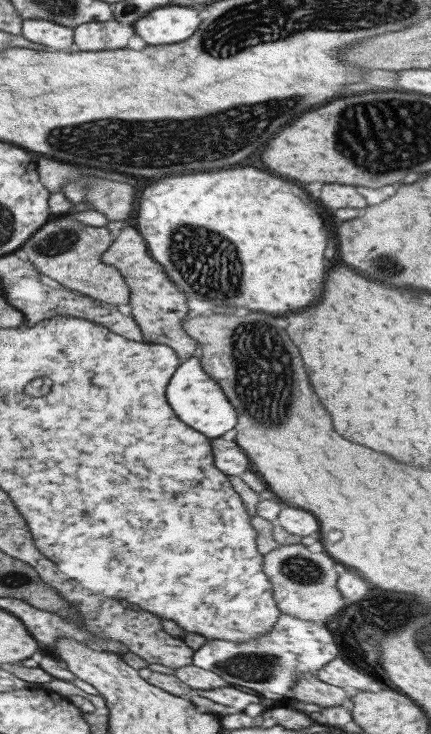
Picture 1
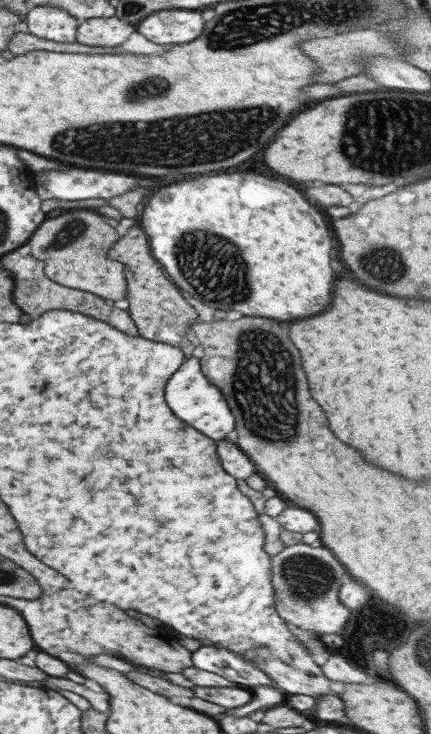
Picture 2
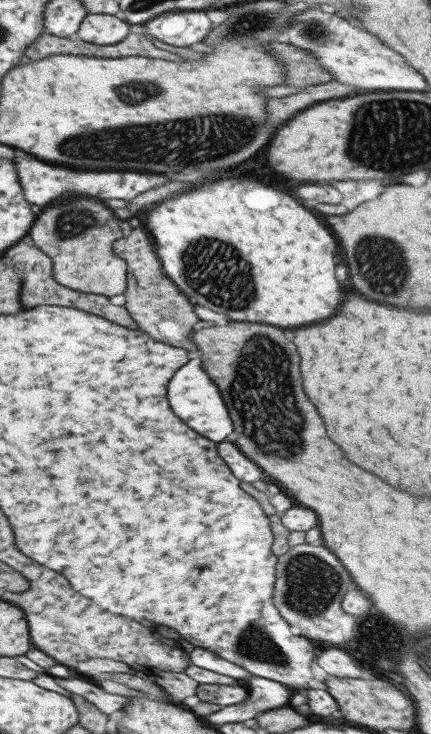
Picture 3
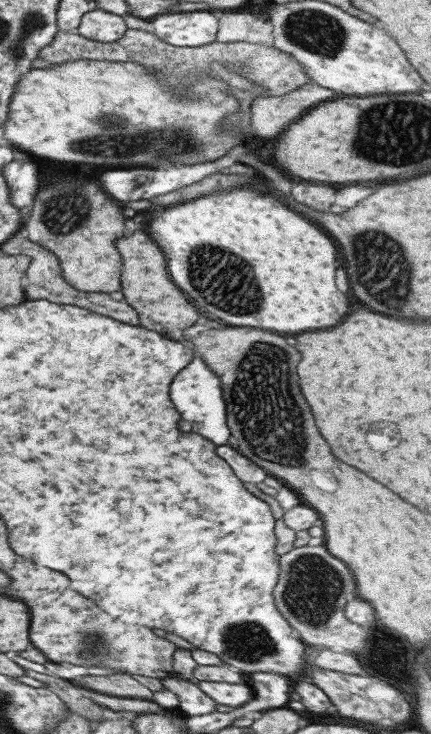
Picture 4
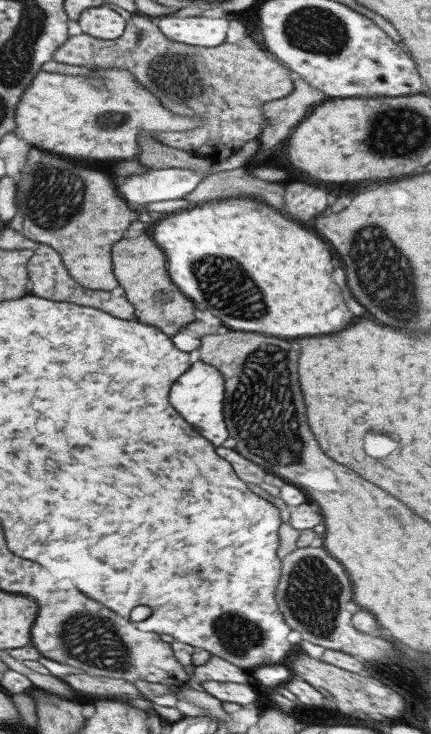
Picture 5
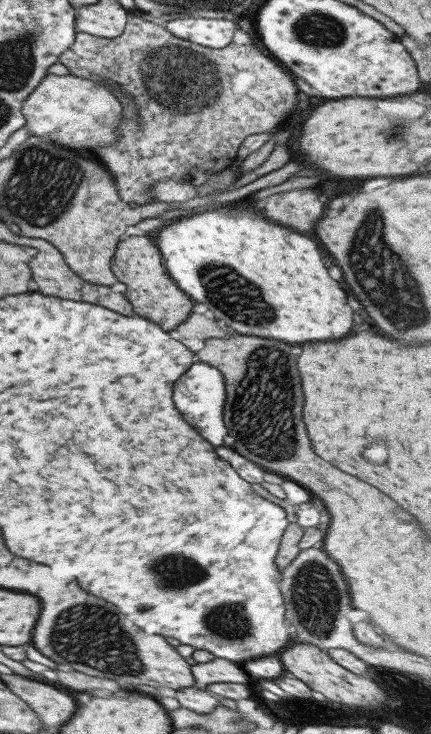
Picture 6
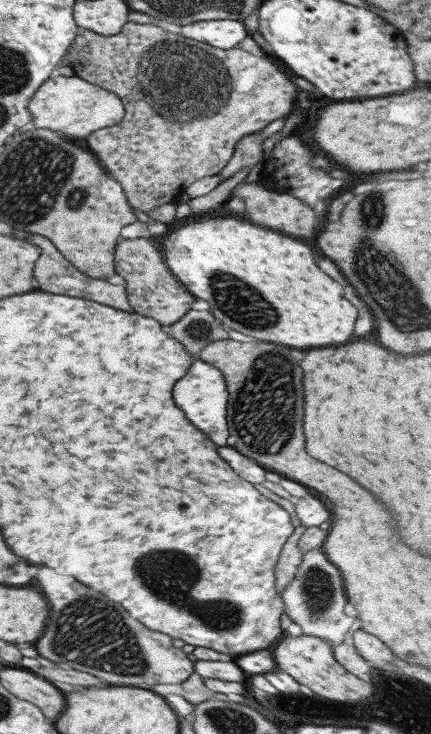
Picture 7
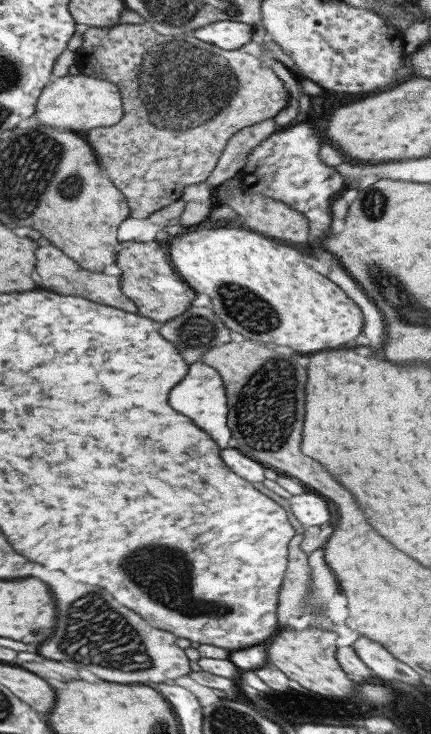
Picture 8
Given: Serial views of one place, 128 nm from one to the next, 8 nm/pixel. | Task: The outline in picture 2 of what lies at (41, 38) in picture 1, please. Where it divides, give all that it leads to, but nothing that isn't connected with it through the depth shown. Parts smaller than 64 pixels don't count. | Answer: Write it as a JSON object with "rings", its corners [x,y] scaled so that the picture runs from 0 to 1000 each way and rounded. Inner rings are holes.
{"rings":[[[81,8],[58,19],[58,33],[67,46],[123,57],[169,57],[176,54],[181,29],[132,8]]]}

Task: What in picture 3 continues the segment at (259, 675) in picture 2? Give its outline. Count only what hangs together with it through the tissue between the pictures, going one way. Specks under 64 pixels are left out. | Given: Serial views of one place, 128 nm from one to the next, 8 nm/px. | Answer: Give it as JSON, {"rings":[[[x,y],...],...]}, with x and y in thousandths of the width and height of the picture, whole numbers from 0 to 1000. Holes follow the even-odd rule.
{"rings":[[[450,881],[436,891],[441,905],[485,913],[517,921],[545,924],[545,926],[573,928],[587,920],[559,907],[527,901],[527,898],[508,895],[490,887],[471,884],[471,881]]]}

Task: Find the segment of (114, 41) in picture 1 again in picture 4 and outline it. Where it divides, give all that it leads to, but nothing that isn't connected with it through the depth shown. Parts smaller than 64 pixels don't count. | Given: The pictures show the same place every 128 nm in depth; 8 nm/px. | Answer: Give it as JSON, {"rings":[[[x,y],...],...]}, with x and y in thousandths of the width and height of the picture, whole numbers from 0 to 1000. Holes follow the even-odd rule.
{"rings":[[[220,11],[188,22],[174,44],[202,54],[253,59],[276,54],[290,41],[281,20],[253,19]]]}

